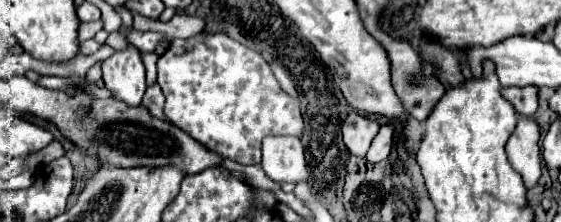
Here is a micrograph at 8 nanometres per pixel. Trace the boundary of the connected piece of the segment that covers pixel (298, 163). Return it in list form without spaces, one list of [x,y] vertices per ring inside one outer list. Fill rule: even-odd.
[[[266,137],[262,143],[262,169],[266,175],[280,181],[306,181],[306,153],[298,137]]]

